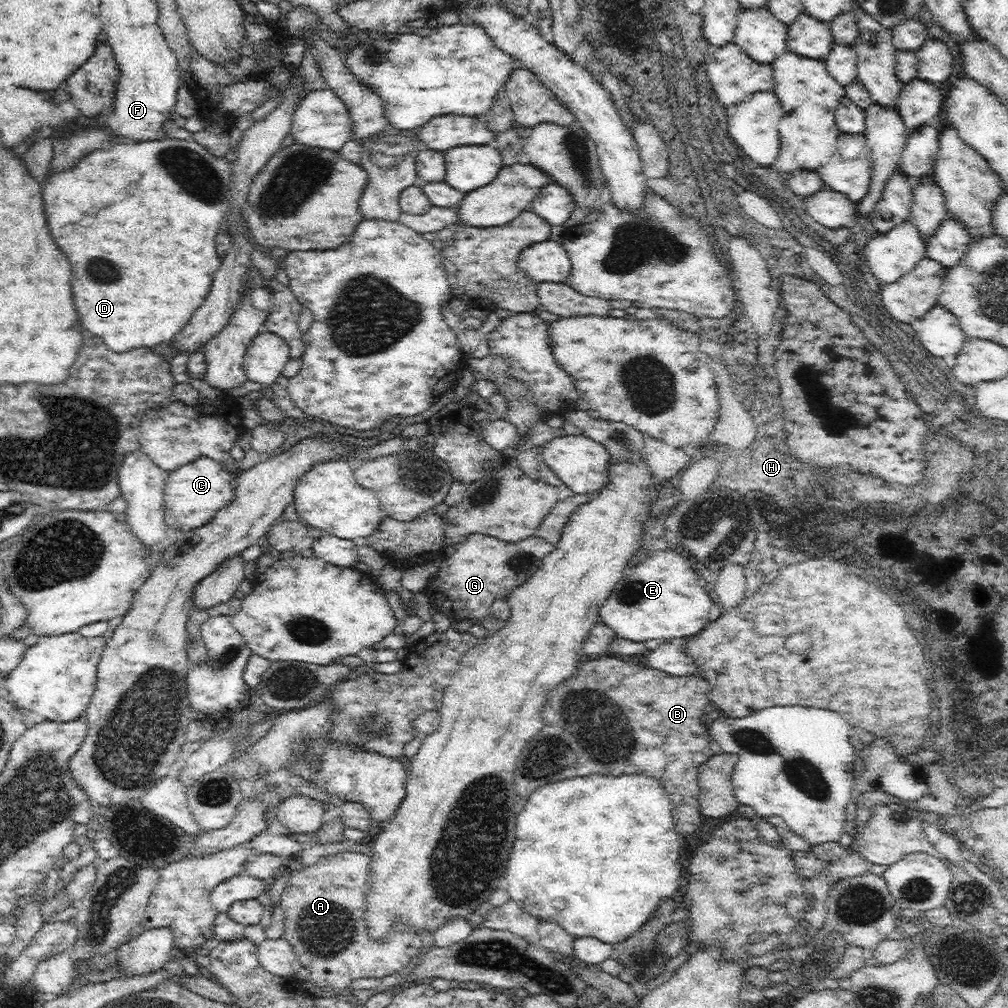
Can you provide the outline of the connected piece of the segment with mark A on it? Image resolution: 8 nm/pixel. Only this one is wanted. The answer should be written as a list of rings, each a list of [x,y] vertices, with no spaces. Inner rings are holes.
[[[344,851],[342,854],[330,854],[312,866],[304,866],[292,871],[285,883],[286,890],[281,894],[280,905],[286,918],[283,938],[293,947],[296,957],[302,966],[311,972],[312,983],[320,988],[344,989],[356,978],[379,978],[394,974],[410,964],[414,956],[423,948],[421,936],[412,931],[398,919],[386,936],[386,940],[374,940],[366,926],[366,890],[370,880],[370,854]]]

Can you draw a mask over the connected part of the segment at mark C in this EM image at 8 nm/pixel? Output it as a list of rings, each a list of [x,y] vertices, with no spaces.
[[[198,457],[173,470],[166,479],[163,492],[165,523],[170,530],[186,532],[208,524],[214,515],[234,500],[240,471],[229,471],[208,457]]]

